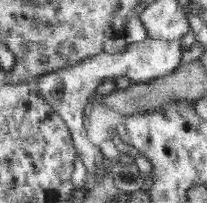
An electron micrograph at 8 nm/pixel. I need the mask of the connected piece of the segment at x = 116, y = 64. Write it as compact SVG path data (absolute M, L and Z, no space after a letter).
M146 38L142 42L135 42L127 46L126 52L115 56L104 52L68 68L53 69L51 73L37 78L35 83L39 86L40 93L44 95L49 105L59 112L70 130L73 131L73 140L74 145L77 146L77 152L88 168L88 172L98 176L97 183L111 172L111 166L113 166L115 160L104 157L99 151L99 147L95 146L87 136L87 130L83 126L83 118L85 118L85 106L89 104L89 98L92 94L95 94L95 89L103 84L103 80L113 80L118 75L127 76L131 84L136 85L171 74L181 66L179 64L181 64L181 56L183 56L184 51L182 41Z

